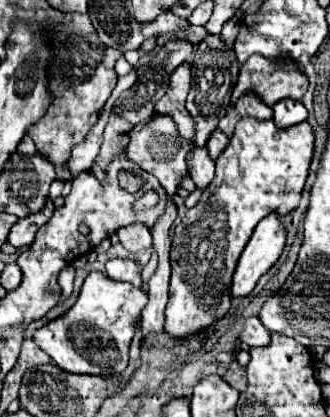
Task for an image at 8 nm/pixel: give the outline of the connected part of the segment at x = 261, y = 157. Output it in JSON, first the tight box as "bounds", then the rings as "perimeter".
{"bounds":[164,116,314,338],"perimeter":[[[244,116],[236,124],[236,130],[228,146],[220,154],[220,158],[216,158],[214,180],[202,190],[200,202],[186,212],[186,216],[174,230],[170,250],[170,264],[172,264],[170,300],[166,306],[166,324],[164,324],[164,328],[170,332],[172,338],[184,338],[198,330],[210,328],[230,310],[230,280],[236,262],[240,258],[240,252],[244,250],[256,224],[262,218],[266,218],[268,214],[286,216],[298,206],[312,160],[312,150],[314,150],[314,132],[308,122],[300,122],[296,126],[290,126],[288,130],[280,130],[274,124],[274,120],[256,120],[252,116]]]}

